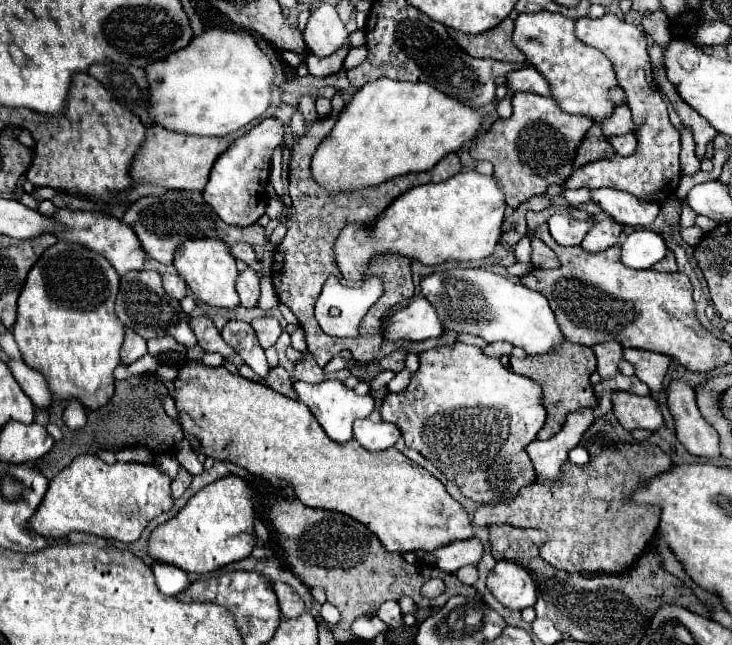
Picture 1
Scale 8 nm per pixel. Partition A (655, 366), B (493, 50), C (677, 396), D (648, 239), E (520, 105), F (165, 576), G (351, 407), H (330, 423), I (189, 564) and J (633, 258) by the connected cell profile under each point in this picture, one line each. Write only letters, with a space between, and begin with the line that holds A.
A
B
C
D J
E
F
G H
I

